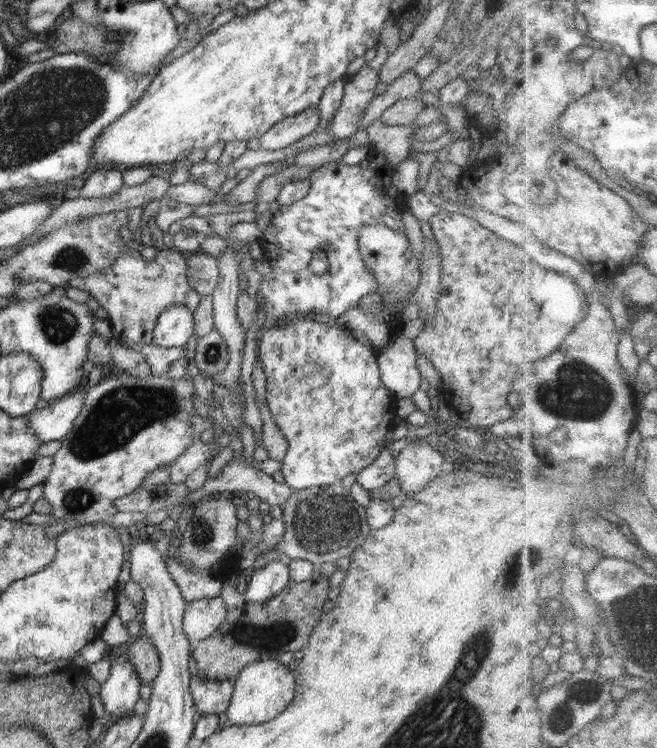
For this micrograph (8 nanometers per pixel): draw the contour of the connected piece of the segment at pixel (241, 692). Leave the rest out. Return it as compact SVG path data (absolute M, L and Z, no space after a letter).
M277 659L252 662L236 678L232 698L225 713L229 722L236 726L270 722L286 710L294 698L294 692L296 680L288 665L281 664Z

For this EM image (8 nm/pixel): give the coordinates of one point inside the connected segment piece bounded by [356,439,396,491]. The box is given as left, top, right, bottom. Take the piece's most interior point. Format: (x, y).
(376, 475)

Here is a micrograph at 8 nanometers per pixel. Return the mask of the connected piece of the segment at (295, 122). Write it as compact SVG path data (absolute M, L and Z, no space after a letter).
M310 107L300 114L290 116L274 124L266 133L261 134L260 149L276 151L297 143L304 136L316 131L319 126L319 111Z

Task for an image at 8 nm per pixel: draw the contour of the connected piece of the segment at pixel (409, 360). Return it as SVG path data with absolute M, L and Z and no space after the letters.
M402 333L377 352L382 384L397 399L410 398L420 389L422 375L416 365L416 353L413 340Z

